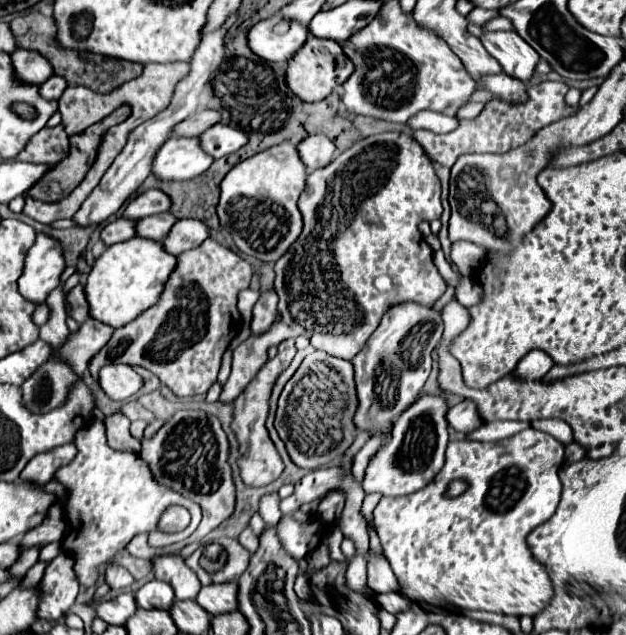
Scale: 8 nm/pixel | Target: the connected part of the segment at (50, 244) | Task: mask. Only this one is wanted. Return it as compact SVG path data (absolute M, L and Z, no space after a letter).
M37 234L35 246L25 258L25 268L19 278L19 292L27 302L43 304L47 294L59 286L59 276L65 268L61 246L57 240Z

